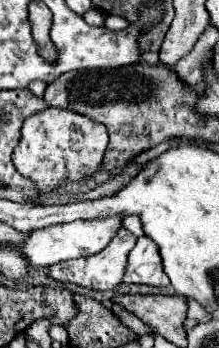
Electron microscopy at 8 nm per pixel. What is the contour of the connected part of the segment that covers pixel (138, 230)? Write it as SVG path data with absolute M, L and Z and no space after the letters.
M130 215L130 217L122 219L122 227L128 229L128 231L130 231L132 235L136 235L136 237L142 237L142 235L144 235L144 231L142 231L142 223L140 223L140 219L138 219L136 215Z

